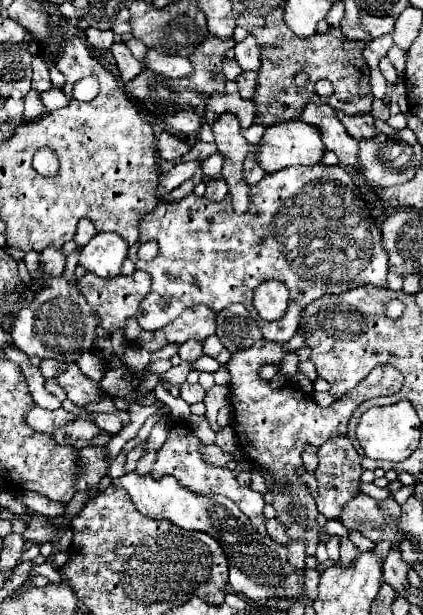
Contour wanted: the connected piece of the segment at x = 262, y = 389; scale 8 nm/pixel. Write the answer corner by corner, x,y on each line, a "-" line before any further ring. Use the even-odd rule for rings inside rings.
260,339
255,344
236,354
232,354
230,362
226,364
230,372
231,404
234,408
234,422
232,428
238,436
240,450
246,458
260,464
262,468
270,470
274,478
284,478
292,484
296,480
294,468
302,466
300,454
306,444
322,446
326,440
334,436
346,436
346,426
352,416
352,412
366,400
374,396
390,396
400,392
402,388
402,372
390,364
376,366
348,396
344,396
340,402
322,408
318,406
310,396
304,396
302,392
294,388
272,388
270,382
262,380
259,370
267,364
278,364
287,352
280,342

